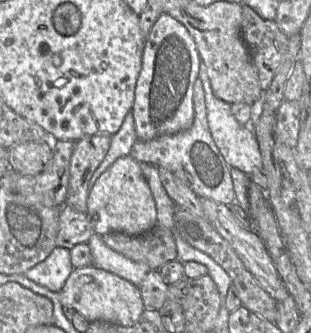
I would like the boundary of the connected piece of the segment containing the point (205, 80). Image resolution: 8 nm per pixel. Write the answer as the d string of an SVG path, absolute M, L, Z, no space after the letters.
M201 57L199 78L202 81L205 92L208 127L212 138L225 162L230 168L237 168L246 175L251 175L255 171L263 171L262 156L252 127L240 124L232 113L231 104L217 98L214 95L207 72L207 67L202 61Z

